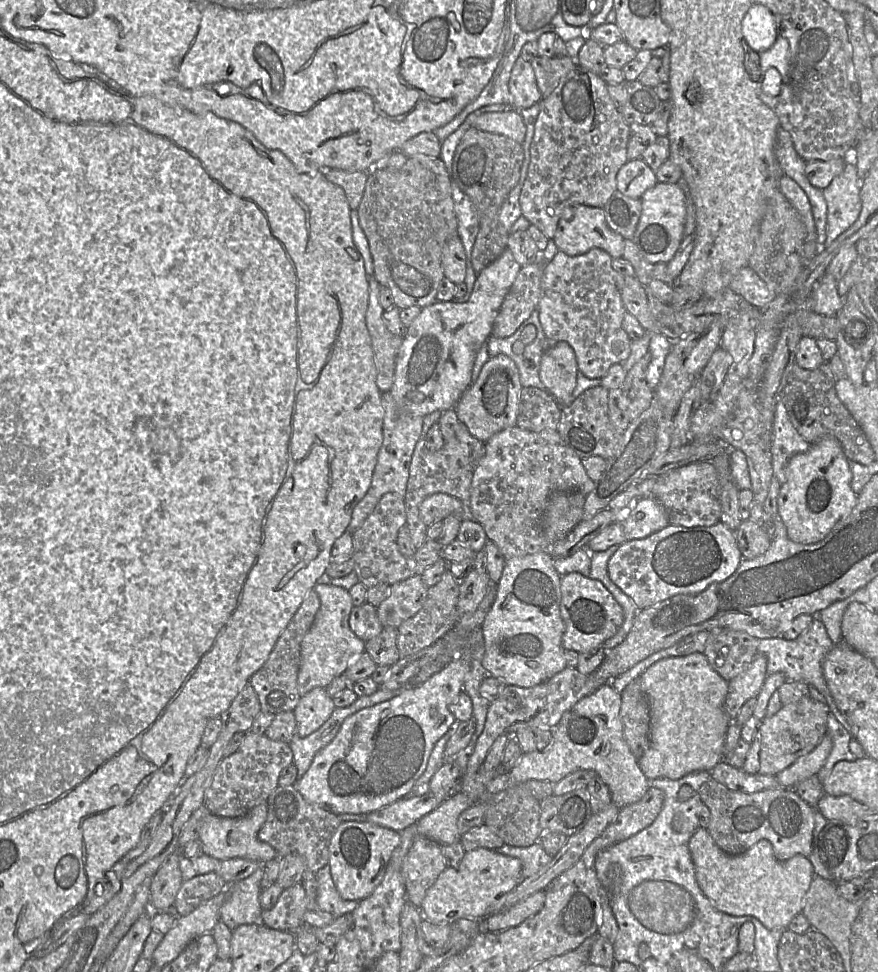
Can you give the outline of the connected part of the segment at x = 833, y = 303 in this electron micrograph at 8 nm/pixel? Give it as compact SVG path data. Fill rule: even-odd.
M825 273L809 297L809 310L822 316L836 316L843 306L843 301L838 292L838 281Z

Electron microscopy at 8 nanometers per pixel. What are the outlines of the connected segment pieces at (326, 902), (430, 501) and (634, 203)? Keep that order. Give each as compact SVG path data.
M328 865L318 870L315 877L317 879L316 902L321 910L329 912L335 917L353 912L359 902L341 898Z
M443 493L432 494L424 499L419 506L419 513L427 527L443 521L449 515L457 515L461 519L473 519L467 503Z
M615 191L604 208L609 228L626 240L633 240L641 212L641 199L633 199Z

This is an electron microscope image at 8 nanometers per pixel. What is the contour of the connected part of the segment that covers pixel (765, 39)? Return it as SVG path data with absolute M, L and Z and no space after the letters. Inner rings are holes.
M753 5L742 20L742 34L754 51L761 53L770 49L778 36L775 17L766 6Z

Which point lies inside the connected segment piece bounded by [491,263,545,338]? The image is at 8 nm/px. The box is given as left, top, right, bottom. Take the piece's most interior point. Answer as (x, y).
(522, 298)

